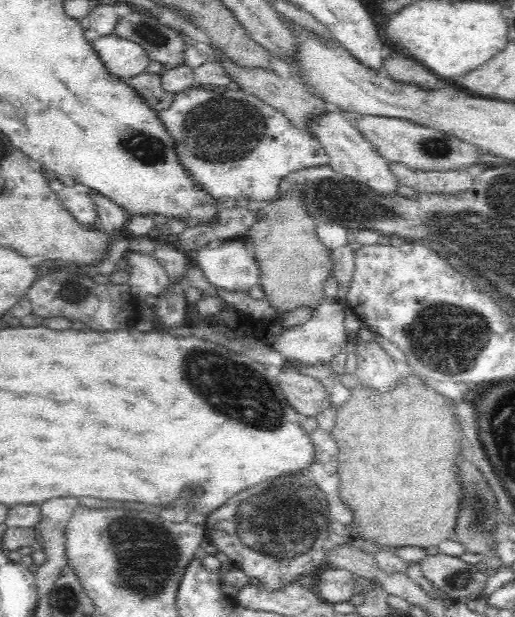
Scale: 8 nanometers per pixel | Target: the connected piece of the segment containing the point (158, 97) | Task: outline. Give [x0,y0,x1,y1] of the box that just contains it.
[126,72,174,112]

